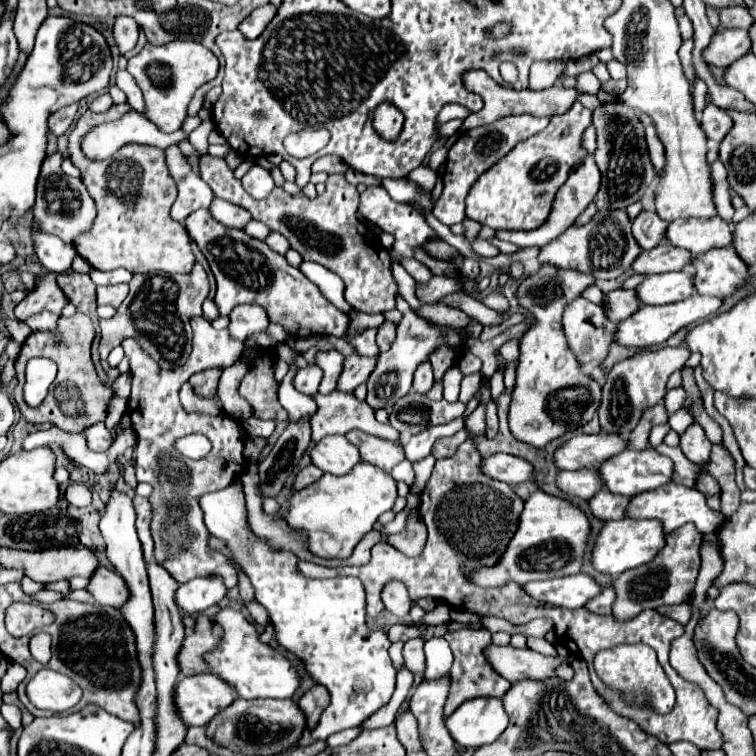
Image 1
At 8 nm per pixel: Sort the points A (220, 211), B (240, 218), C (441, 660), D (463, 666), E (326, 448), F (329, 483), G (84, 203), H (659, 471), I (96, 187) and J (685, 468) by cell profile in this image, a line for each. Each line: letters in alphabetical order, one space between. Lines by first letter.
A B
C
D
E
F
G
H
I
J

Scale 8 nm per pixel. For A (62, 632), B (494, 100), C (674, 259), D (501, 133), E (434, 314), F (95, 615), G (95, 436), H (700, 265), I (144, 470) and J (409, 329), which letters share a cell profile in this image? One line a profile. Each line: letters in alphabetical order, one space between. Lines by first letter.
A F
B
C
D
E
G
H
I
J

